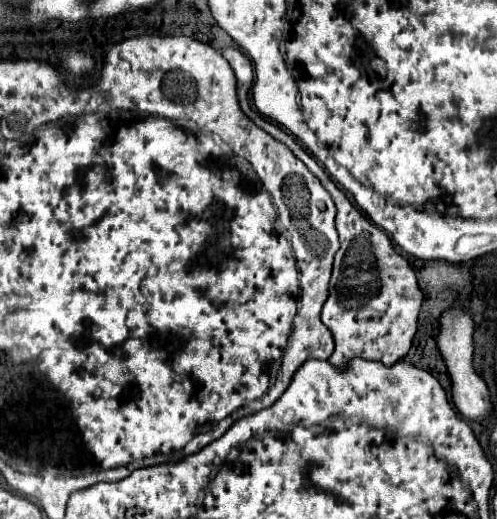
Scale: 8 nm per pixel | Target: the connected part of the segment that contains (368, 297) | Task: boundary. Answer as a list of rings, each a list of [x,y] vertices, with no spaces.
[[[236,48],[220,50],[222,56],[232,66],[238,78],[238,100],[244,114],[260,126],[264,132],[274,136],[276,140],[284,142],[306,166],[308,170],[322,182],[322,186],[330,192],[338,214],[336,214],[336,230],[340,234],[340,250],[334,256],[334,270],[330,278],[330,296],[322,308],[322,322],[332,332],[336,348],[328,358],[334,366],[346,366],[352,358],[360,356],[364,360],[378,360],[386,366],[398,362],[402,356],[408,354],[414,334],[418,330],[418,314],[422,308],[424,294],[418,288],[416,274],[410,268],[408,260],[398,254],[388,240],[388,236],[374,226],[348,198],[346,194],[332,182],[332,178],[324,172],[324,168],[306,152],[288,132],[278,128],[276,124],[262,118],[250,104],[250,88],[254,80],[254,68],[248,56],[244,56]]]

